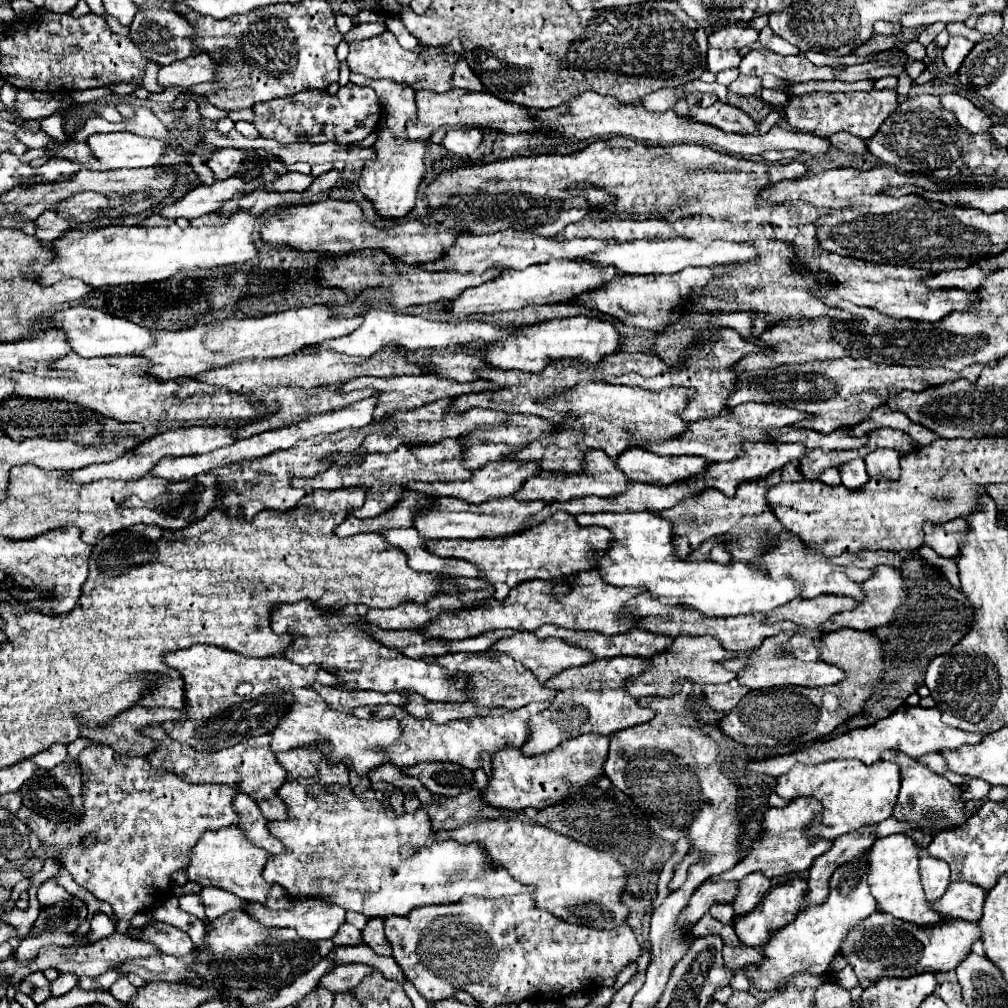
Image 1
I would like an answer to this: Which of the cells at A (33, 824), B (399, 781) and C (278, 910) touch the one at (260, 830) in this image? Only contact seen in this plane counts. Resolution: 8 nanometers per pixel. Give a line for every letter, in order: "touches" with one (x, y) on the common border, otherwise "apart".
A: touches (234, 810)
B: apart
C: apart

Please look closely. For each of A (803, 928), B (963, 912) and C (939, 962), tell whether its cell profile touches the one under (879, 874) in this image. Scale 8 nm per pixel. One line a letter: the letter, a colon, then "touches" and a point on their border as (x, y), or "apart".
A: touches (868, 884)
B: touches (935, 911)
C: touches (907, 920)

